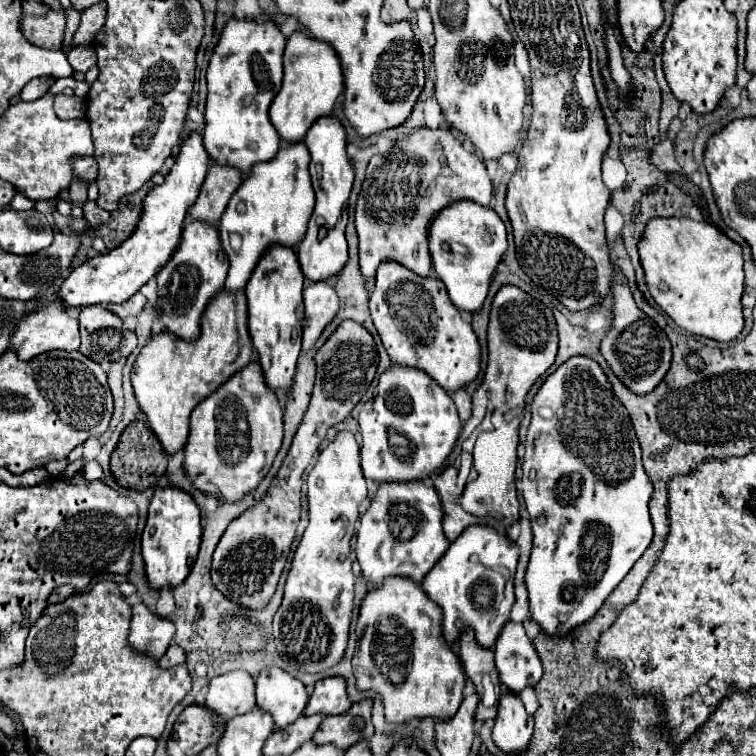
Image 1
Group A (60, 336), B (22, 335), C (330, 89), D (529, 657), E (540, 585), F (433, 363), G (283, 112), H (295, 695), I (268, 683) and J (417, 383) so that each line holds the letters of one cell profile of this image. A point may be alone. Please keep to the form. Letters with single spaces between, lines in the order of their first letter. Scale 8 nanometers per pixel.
A B
C G
D
E
F
H I
J

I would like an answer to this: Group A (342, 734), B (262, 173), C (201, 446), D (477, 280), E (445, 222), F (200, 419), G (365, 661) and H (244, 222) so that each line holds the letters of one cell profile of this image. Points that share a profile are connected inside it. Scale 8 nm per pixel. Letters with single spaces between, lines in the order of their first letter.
A
B H
C F
D E
G

